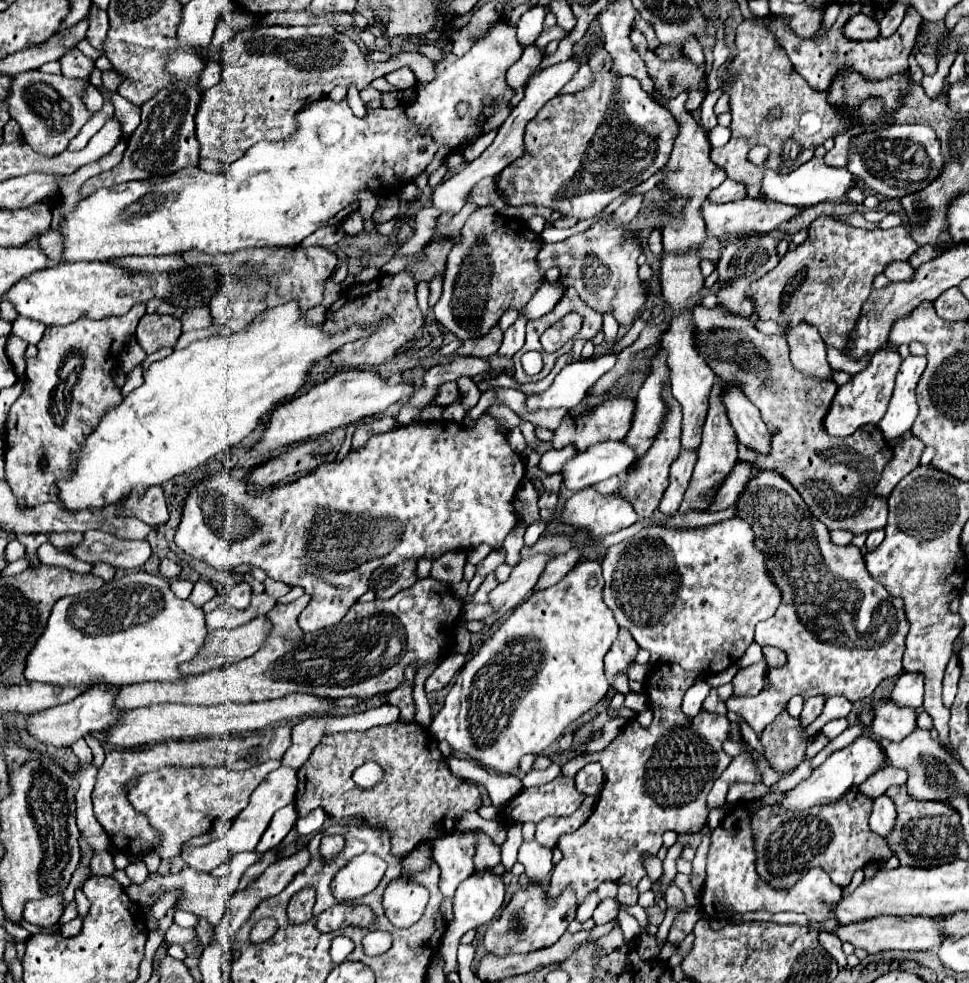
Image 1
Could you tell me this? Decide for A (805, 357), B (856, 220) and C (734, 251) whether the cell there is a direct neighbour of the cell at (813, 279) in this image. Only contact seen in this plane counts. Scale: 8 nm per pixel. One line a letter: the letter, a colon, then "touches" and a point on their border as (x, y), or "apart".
A: touches (812, 326)
B: touches (854, 226)
C: touches (755, 282)

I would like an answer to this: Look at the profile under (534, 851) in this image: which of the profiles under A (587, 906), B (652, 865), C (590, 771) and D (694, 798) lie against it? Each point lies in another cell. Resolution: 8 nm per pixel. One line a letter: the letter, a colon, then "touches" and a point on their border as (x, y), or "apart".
A: apart
B: apart
C: apart
D: touches (549, 874)

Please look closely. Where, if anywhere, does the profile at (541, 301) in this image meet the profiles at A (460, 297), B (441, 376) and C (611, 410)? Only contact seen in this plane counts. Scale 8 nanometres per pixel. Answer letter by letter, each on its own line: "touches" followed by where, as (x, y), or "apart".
A: touches (534, 294)
B: apart
C: apart

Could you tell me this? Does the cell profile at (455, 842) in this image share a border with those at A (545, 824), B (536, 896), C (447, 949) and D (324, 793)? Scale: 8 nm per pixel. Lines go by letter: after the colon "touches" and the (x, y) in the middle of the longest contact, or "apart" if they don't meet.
A: apart
B: apart
C: touches (461, 882)
D: touches (444, 834)

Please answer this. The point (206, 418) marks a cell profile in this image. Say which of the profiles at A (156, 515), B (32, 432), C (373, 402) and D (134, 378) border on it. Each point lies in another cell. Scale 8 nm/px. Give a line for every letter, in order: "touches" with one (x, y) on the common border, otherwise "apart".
A: touches (143, 490)
B: touches (81, 450)
C: touches (287, 400)
D: touches (137, 386)

